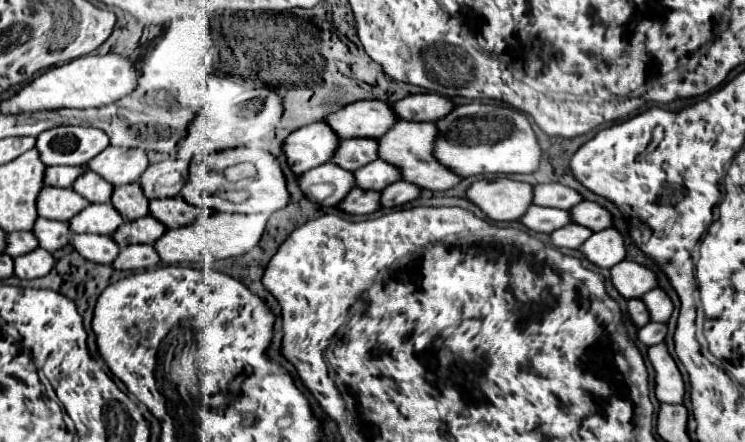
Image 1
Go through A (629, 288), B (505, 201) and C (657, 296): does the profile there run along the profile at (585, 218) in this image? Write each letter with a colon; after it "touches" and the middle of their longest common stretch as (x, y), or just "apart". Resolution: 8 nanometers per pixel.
A: apart
B: apart
C: apart

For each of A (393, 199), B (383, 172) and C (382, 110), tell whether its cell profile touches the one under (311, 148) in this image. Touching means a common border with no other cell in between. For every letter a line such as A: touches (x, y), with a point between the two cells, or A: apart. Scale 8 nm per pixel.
A: apart
B: apart
C: touches (331, 130)

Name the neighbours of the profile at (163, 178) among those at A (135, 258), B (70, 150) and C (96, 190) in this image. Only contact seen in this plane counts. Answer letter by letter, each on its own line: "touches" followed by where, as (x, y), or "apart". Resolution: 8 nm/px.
A: apart
B: apart
C: apart

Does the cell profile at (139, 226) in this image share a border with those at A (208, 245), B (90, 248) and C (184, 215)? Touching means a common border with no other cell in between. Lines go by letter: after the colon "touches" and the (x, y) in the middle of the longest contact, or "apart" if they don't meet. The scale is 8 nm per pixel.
A: touches (159, 237)
B: touches (115, 242)
C: touches (158, 220)

